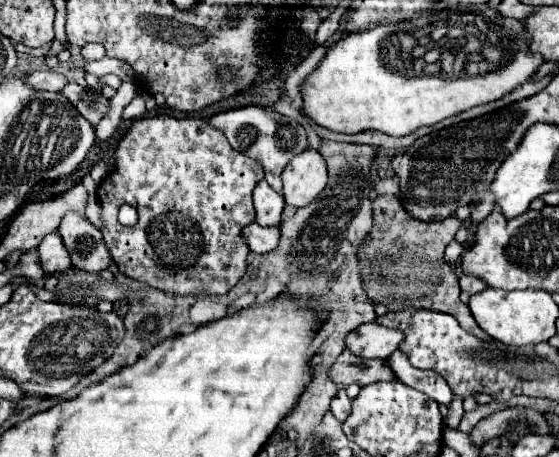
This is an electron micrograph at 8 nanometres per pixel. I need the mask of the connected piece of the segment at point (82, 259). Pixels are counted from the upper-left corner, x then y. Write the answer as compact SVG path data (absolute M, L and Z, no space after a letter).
M68 212L60 224L60 236L72 258L72 266L86 272L102 272L110 264L110 252L102 234L84 216Z

